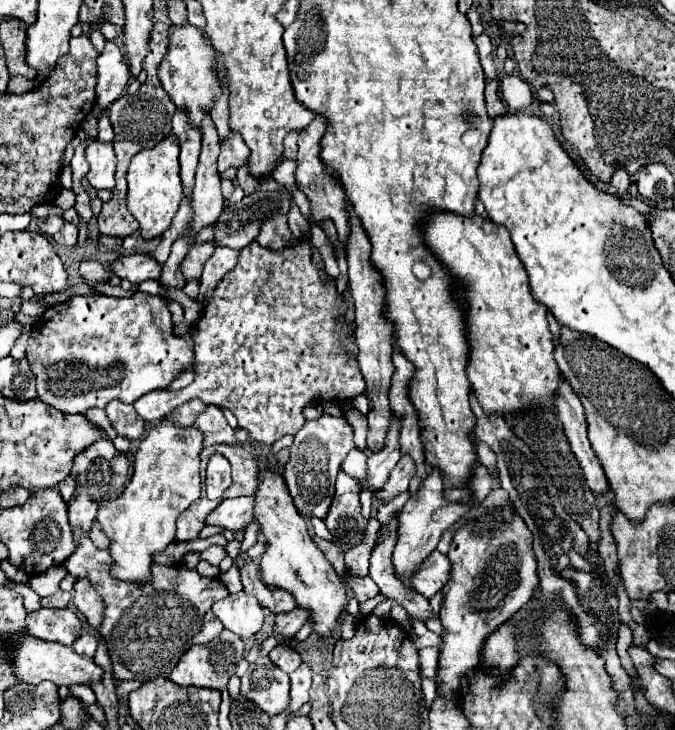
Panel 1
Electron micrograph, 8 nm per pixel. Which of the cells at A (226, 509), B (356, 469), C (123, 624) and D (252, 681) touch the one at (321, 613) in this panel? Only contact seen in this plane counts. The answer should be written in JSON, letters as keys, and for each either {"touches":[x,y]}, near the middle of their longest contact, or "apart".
{"A":{"touches":[253,508]},"B":"apart","C":"apart","D":"apart"}

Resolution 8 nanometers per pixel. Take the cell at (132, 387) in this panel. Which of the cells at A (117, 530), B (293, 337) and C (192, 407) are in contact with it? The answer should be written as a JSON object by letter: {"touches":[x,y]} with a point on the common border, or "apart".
{"A":"apart","B":{"touches":[192,349]},"C":"apart"}

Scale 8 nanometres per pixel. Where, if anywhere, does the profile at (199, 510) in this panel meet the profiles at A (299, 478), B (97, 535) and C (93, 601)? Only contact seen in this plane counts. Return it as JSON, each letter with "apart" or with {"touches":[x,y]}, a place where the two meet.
{"A":"apart","B":"apart","C":"apart"}

